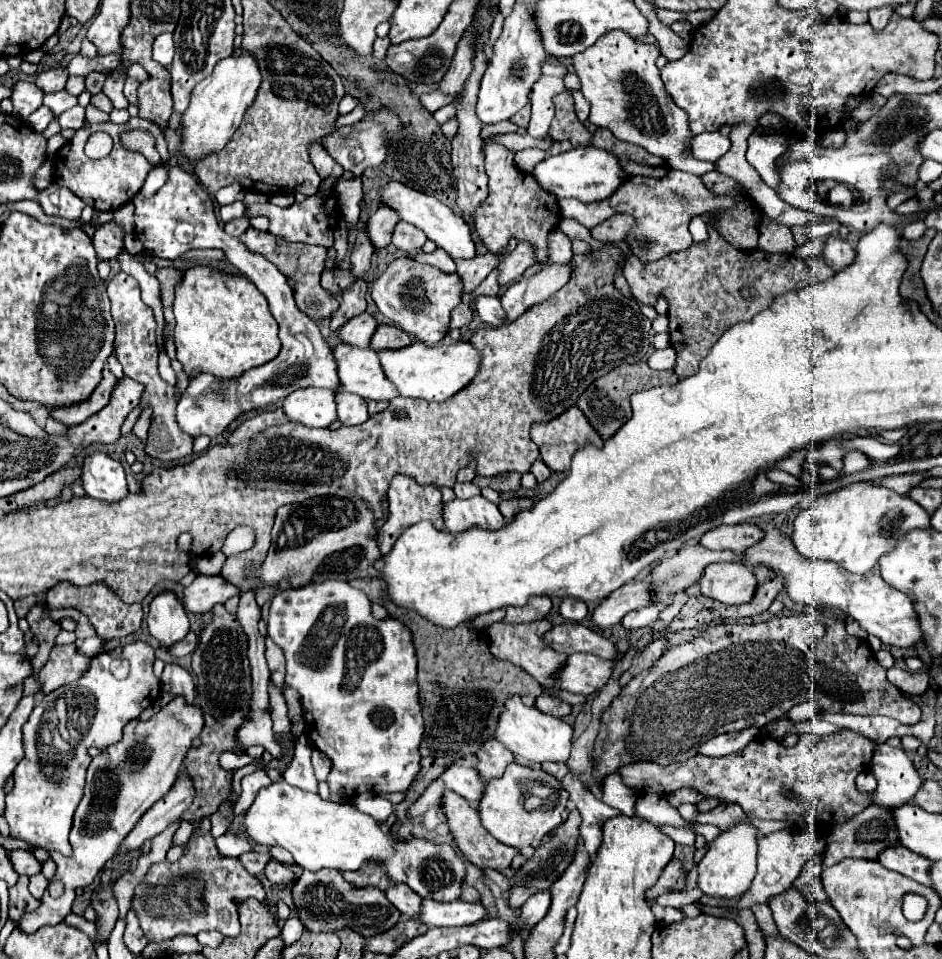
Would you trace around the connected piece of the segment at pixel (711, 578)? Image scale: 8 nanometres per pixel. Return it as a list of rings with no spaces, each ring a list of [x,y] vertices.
[[[715,563],[705,567],[705,575],[699,585],[701,595],[717,599],[725,605],[749,603],[757,589],[753,571],[741,563]]]

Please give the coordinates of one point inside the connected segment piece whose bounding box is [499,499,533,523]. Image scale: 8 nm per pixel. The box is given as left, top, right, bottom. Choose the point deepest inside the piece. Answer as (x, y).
(510, 508)

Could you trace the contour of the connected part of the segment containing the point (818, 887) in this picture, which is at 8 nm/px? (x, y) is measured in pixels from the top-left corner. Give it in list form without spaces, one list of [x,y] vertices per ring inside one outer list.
[[[819,861],[819,873],[811,873],[811,871],[805,873],[803,871],[801,879],[795,879],[795,883],[793,883],[793,887],[797,887],[797,891],[801,891],[807,897],[807,901],[811,901],[811,903],[827,901],[827,893],[825,893],[823,883],[821,883],[821,871],[823,871],[821,865],[823,863]]]

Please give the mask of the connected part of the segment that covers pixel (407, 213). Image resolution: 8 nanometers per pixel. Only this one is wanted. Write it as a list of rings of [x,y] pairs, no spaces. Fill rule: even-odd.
[[[395,181],[387,183],[381,189],[381,197],[383,197],[383,203],[389,205],[389,207],[393,207],[403,221],[419,227],[427,235],[427,239],[431,239],[433,243],[437,243],[437,247],[443,249],[443,251],[447,251],[453,259],[473,259],[477,255],[475,241],[471,237],[471,229],[465,223],[465,219],[459,213],[451,211],[441,201],[437,201],[435,197],[429,197],[425,193],[419,193],[419,191],[411,189],[411,187],[407,187],[403,183],[395,183]]]

